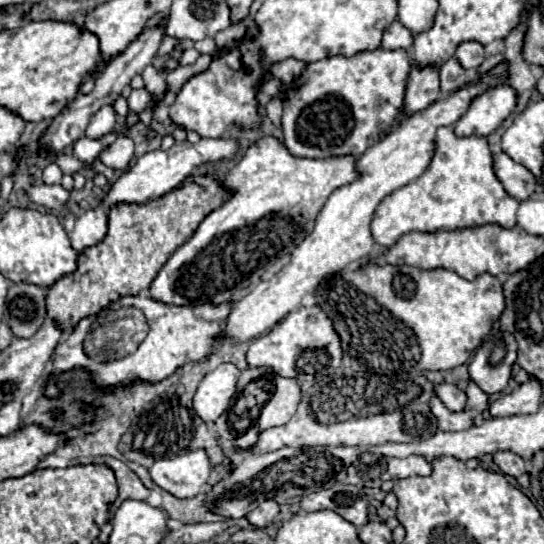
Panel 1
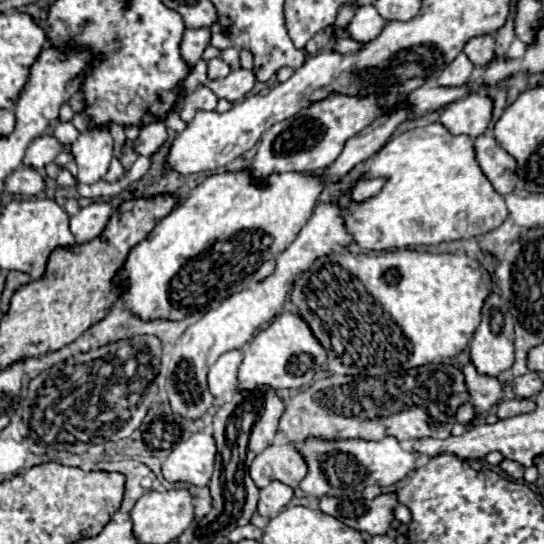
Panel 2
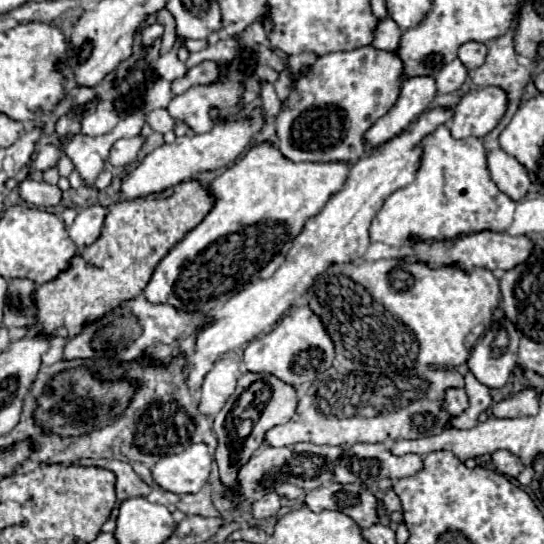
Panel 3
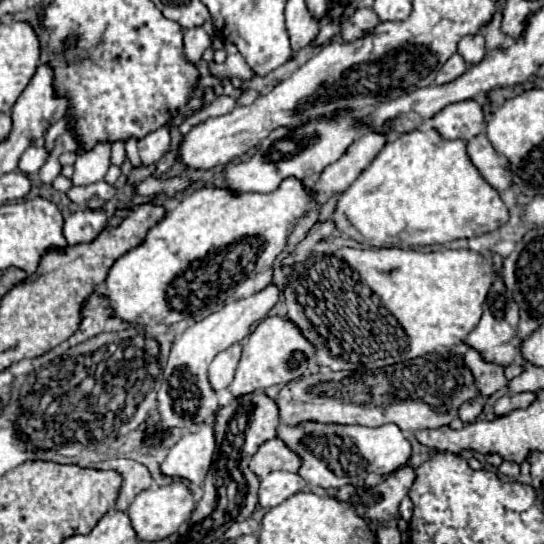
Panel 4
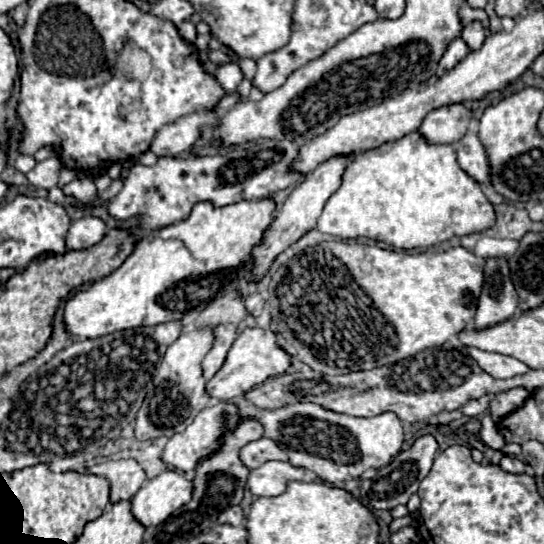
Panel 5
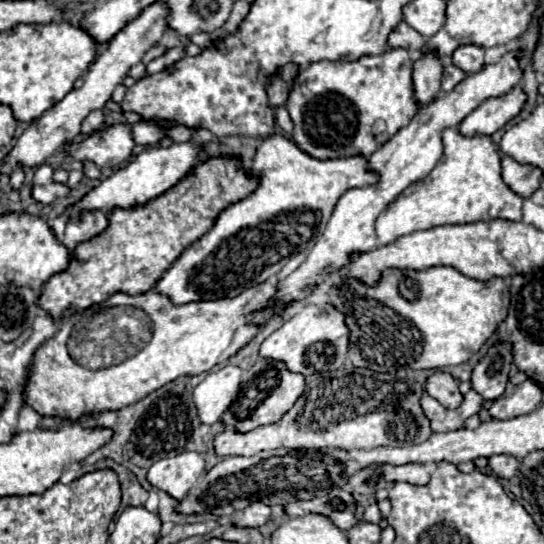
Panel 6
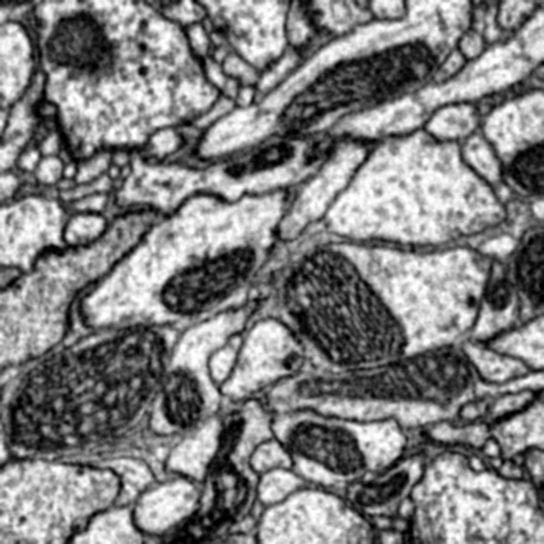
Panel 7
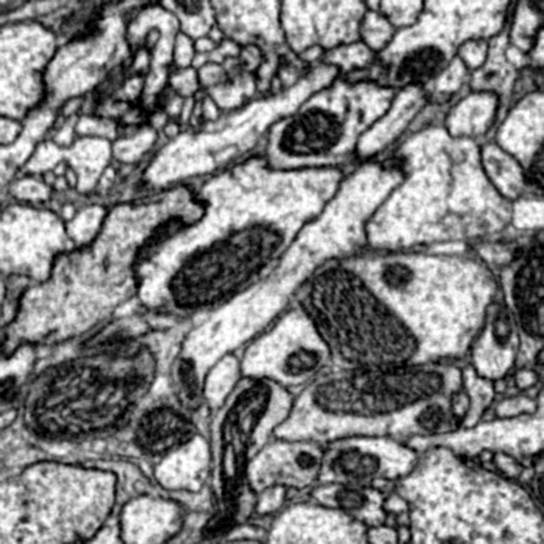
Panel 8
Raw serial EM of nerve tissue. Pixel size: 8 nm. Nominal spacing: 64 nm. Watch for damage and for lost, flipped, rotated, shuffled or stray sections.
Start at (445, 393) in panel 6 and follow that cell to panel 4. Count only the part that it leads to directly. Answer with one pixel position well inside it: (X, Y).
(470, 411)

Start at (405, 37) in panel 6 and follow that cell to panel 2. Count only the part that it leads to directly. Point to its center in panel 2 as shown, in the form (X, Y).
(367, 24)

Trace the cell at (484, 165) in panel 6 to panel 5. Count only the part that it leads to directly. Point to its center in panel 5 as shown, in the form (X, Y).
(412, 196)

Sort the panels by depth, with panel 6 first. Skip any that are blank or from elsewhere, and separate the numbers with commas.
6, 1, 3, 8, 2, 4, 7, 5

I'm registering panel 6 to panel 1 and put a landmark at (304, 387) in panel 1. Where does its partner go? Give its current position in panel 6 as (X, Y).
(305, 383)

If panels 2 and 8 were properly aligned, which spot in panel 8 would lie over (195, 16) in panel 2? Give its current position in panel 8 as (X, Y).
(191, 20)

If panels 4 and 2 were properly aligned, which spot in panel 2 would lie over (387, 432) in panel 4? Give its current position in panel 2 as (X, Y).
(385, 440)

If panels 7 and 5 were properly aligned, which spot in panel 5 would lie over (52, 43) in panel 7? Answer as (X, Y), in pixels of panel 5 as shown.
(39, 47)

